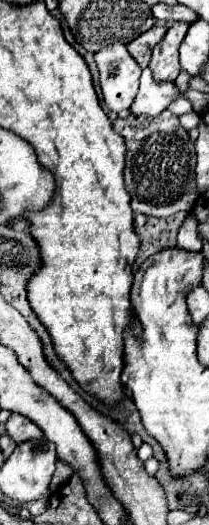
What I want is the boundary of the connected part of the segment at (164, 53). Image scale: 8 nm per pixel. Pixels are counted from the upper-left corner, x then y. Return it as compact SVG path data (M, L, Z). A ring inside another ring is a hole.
M173 22L173 26L167 30L163 40L153 48L153 58L149 62L149 68L153 70L155 80L175 80L181 66L179 66L179 44L185 38L189 24L185 22Z

